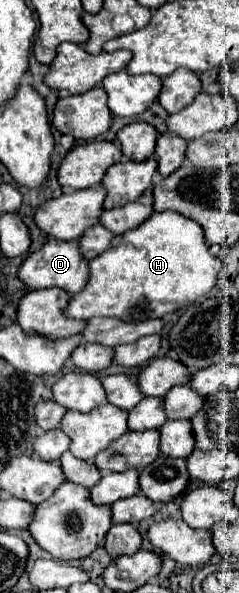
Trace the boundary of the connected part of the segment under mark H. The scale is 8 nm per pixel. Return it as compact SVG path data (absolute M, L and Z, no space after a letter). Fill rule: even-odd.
M155 212L143 226L115 236L111 248L89 262L89 270L89 282L79 294L71 296L67 316L81 320L89 320L95 316L115 316L119 320L131 322L151 316L161 318L169 312L177 312L193 304L217 284L219 276L223 274L223 264L221 258L211 256L203 228L199 224L187 220L185 216L179 216L179 212Z

